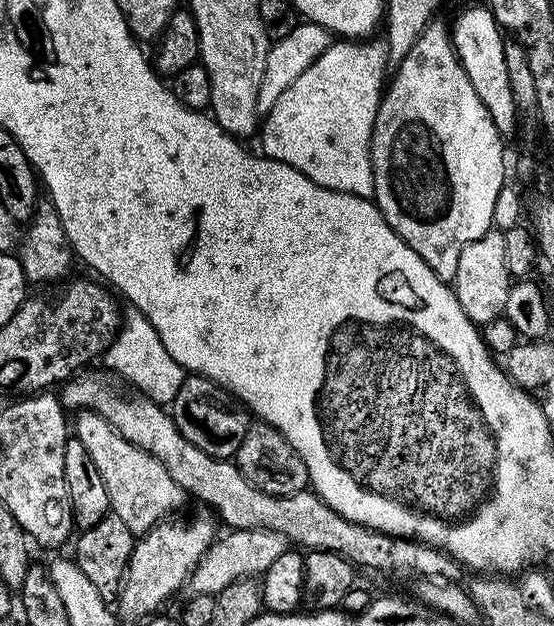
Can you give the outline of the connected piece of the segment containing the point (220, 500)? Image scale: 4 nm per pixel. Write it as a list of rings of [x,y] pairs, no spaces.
[[[86,368],[74,374],[60,387],[59,397],[66,411],[93,410],[103,416],[103,420],[117,429],[119,436],[123,436],[143,452],[155,456],[155,460],[159,460],[159,464],[167,468],[167,476],[171,476],[171,480],[175,480],[175,484],[179,484],[179,488],[183,488],[190,499],[198,498],[199,501],[206,502],[210,506],[208,509],[218,519],[221,517],[229,528],[279,532],[294,547],[305,546],[306,551],[333,550],[357,568],[366,566],[369,570],[394,570],[397,574],[417,574],[421,578],[453,580],[458,577],[458,563],[445,551],[425,546],[411,538],[392,538],[389,534],[355,524],[339,516],[339,512],[335,512],[318,494],[308,489],[291,496],[271,496],[255,488],[255,484],[251,484],[243,476],[236,461],[207,456],[207,452],[195,448],[195,444],[191,444],[191,440],[187,440],[179,432],[179,428],[173,423],[172,413],[164,405],[157,405],[146,396],[132,398],[131,395],[124,394],[104,369],[93,369],[97,368]]]

